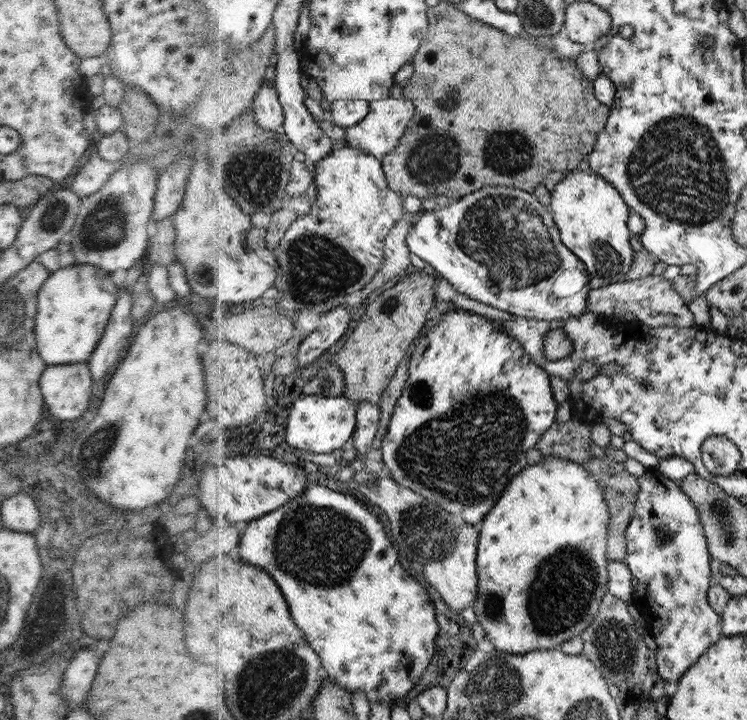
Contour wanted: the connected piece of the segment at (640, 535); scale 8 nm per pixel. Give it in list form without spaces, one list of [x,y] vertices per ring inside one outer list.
[[[658,471],[645,472],[639,478],[640,492],[625,535],[626,556],[623,564],[638,580],[633,592],[632,607],[637,615],[646,618],[646,629],[652,630],[657,644],[656,663],[661,678],[678,682],[690,667],[720,640],[720,628],[724,621],[714,612],[708,602],[712,573],[709,561],[708,540],[701,523],[697,505],[686,495],[678,482],[662,476]]]

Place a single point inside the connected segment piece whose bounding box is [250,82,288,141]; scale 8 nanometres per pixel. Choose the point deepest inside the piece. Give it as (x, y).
(270, 115)

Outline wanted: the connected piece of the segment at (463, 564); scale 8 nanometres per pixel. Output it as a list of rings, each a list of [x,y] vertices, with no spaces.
[[[461,522],[461,530],[456,540],[455,550],[447,553],[425,568],[425,576],[429,582],[441,592],[443,600],[457,612],[462,612],[466,607],[476,603],[477,592],[480,588],[480,579],[477,572],[476,544],[478,543],[478,532],[470,523]]]

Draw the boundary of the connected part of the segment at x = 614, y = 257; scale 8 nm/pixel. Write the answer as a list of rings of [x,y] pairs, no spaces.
[[[580,166],[564,172],[564,177],[551,191],[549,210],[560,230],[561,240],[577,253],[588,269],[591,289],[624,281],[635,259],[630,246],[630,230],[626,224],[628,206],[610,181],[590,169],[584,171]]]

